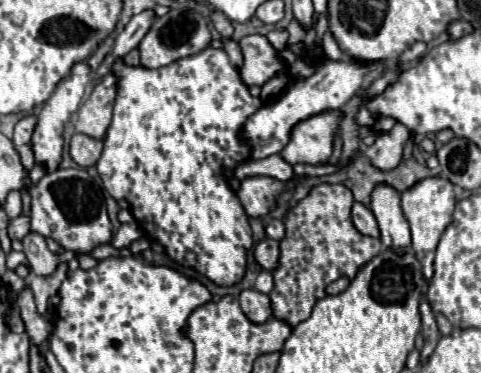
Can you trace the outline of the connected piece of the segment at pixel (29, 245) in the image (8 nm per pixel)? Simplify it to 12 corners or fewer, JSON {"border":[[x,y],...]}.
{"border":[[35,231],[23,237],[23,251],[35,275],[51,275],[68,250],[51,253]]}

